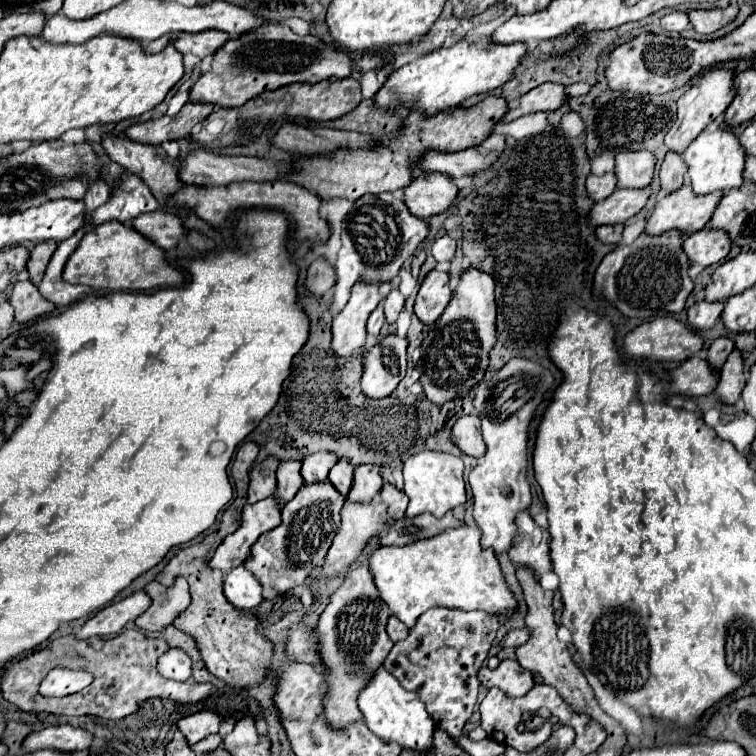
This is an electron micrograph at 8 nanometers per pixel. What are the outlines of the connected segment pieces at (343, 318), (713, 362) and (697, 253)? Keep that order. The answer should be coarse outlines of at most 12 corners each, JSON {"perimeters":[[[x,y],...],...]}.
{"perimeters":[[[359,282],[333,318],[331,348],[349,360],[367,348],[379,284]],[[717,338],[707,350],[713,374],[719,374],[735,348],[733,340]],[[703,228],[683,242],[691,264],[711,266],[729,254],[729,236]]]}

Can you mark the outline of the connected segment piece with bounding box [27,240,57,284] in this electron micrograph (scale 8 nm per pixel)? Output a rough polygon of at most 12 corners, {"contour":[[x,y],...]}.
{"contour":[[39,242],[27,262],[33,284],[41,284],[57,242]]}

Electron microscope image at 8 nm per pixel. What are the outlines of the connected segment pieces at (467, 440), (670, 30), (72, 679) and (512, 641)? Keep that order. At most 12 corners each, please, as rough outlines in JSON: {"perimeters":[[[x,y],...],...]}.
{"perimeters":[[[475,414],[459,418],[451,436],[463,454],[481,458],[485,442]],[[671,12],[661,18],[661,30],[681,34],[689,24],[685,12]],[[55,668],[41,682],[43,696],[67,696],[91,684],[89,672]],[[511,630],[499,648],[517,648],[529,638],[529,630]]]}

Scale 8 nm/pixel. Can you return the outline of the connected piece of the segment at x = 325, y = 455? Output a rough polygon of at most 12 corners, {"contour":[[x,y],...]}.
{"contour":[[329,452],[307,456],[301,466],[303,482],[327,480],[337,456]]}

